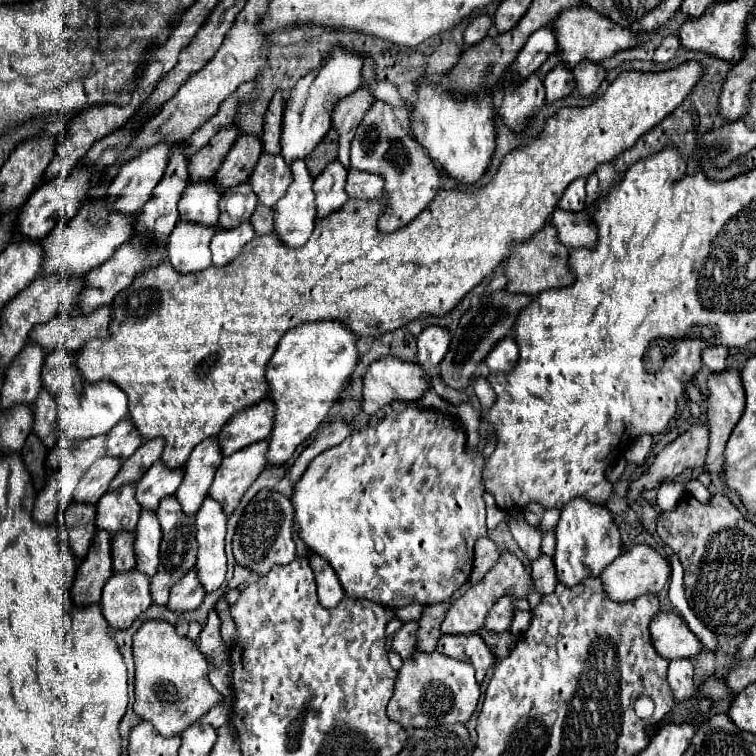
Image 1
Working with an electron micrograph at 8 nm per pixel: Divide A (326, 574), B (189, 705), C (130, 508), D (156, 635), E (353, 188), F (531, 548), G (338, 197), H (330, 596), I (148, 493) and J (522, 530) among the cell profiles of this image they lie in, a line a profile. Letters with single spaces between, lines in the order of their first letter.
A H
B D
C
E
F J
G
I

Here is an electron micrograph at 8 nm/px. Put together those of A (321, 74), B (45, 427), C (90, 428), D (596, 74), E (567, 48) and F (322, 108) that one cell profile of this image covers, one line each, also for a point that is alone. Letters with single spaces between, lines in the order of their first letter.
A F
B
C
D
E

